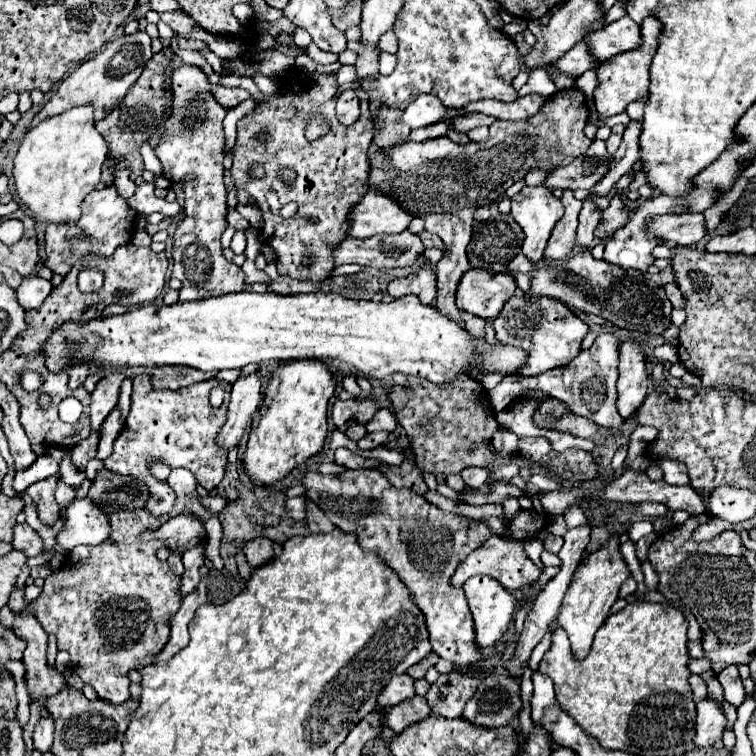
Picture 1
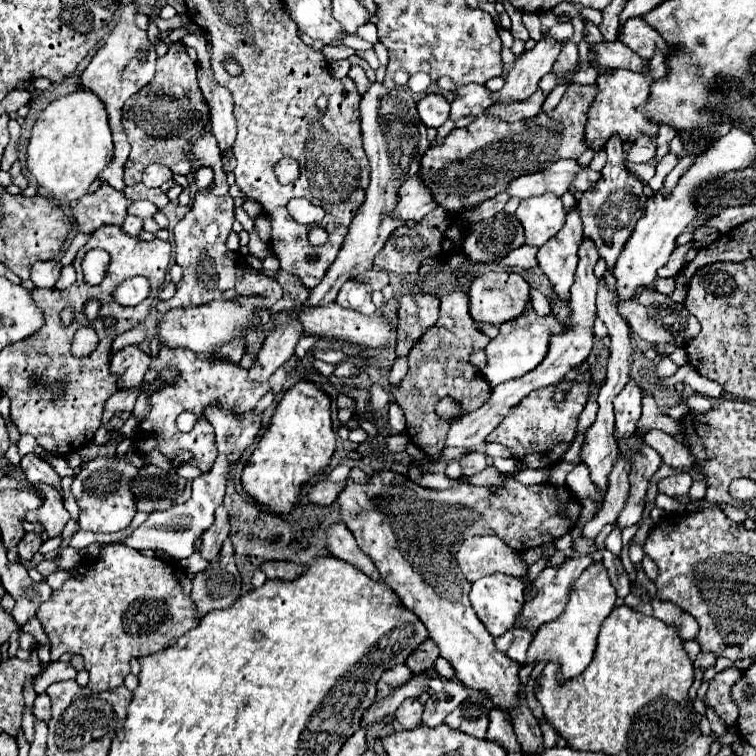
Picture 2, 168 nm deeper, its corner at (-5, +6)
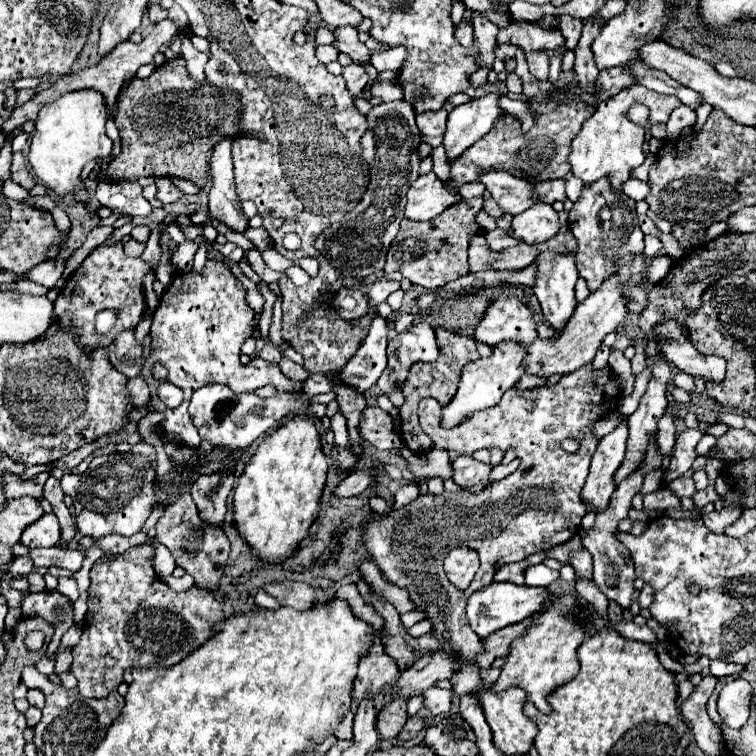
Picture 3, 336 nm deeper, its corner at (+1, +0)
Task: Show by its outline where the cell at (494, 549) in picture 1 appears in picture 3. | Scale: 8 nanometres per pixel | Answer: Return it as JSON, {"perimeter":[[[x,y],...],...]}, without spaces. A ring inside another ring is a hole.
{"perimeter":[[[458,546],[458,548],[450,550],[448,556],[444,558],[446,576],[460,590],[468,588],[474,574],[478,572],[478,566],[480,566],[478,552],[468,546]]]}

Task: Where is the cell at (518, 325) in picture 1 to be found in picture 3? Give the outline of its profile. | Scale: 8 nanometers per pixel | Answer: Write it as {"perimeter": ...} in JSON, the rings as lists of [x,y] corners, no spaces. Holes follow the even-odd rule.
{"perimeter":[[[500,342],[500,344],[496,344],[490,358],[480,358],[476,362],[470,362],[462,370],[460,386],[458,386],[458,392],[456,392],[454,400],[448,406],[444,406],[444,410],[442,410],[442,422],[446,424],[446,428],[456,426],[458,422],[462,422],[466,416],[470,416],[476,410],[486,410],[486,408],[498,404],[502,394],[508,388],[512,388],[524,376],[524,366],[522,364],[524,364],[526,356],[528,356],[528,348],[524,344]]]}

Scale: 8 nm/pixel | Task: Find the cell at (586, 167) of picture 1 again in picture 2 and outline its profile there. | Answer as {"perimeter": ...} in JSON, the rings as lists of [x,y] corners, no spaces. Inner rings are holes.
{"perimeter":[[[558,160],[548,170],[514,178],[506,186],[506,194],[510,198],[520,198],[520,200],[530,198],[530,196],[538,196],[544,192],[552,192],[556,196],[562,196],[568,190],[568,186],[572,184],[578,170],[584,170],[584,168],[578,166],[576,160]]]}

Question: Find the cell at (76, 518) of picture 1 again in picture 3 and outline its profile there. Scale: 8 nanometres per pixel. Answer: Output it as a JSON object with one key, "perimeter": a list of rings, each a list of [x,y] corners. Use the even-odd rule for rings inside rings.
{"perimeter":[[[132,452],[98,456],[90,462],[84,474],[64,474],[60,482],[64,494],[74,500],[72,508],[76,528],[84,536],[92,538],[102,538],[108,534],[136,534],[156,504],[156,496],[152,490],[154,466],[148,462],[146,456]]]}

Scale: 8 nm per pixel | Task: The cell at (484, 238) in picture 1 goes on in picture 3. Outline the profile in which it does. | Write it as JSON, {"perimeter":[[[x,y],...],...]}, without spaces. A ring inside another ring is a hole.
{"perimeter":[[[500,228],[490,230],[490,232],[484,232],[484,236],[486,236],[486,242],[488,242],[490,250],[494,250],[494,252],[518,244],[518,240],[514,236],[510,236],[506,230],[500,230]]]}

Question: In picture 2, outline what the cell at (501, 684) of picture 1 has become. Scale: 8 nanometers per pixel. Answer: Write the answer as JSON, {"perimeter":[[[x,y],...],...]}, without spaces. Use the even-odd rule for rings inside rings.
{"perimeter":[[[472,690],[466,702],[446,716],[446,726],[472,734],[474,738],[484,738],[488,728],[488,710],[492,710],[492,702],[482,692]]]}

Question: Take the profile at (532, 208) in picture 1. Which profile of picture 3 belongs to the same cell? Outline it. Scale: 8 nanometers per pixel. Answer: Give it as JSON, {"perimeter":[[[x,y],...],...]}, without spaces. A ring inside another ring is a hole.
{"perimeter":[[[536,204],[536,208],[528,208],[522,214],[516,214],[512,220],[514,236],[530,246],[542,244],[554,238],[560,230],[558,212],[550,204]]]}

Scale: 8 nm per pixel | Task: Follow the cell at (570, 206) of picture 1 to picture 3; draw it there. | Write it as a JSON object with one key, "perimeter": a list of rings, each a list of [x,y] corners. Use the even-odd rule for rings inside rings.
{"perimeter":[[[544,250],[536,256],[534,260],[536,264],[536,284],[534,284],[534,294],[542,306],[542,314],[546,316],[546,320],[552,324],[554,330],[564,328],[564,322],[568,322],[568,318],[572,316],[574,308],[576,308],[576,298],[574,298],[574,284],[578,280],[578,272],[576,272],[576,264],[574,264],[574,252],[552,252],[552,250]]]}

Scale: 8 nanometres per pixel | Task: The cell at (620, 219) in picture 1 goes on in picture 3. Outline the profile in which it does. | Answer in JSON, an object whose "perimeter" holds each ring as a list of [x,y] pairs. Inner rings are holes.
{"perimeter":[[[600,178],[598,182],[584,186],[578,202],[568,212],[570,230],[578,240],[576,268],[578,274],[588,282],[590,292],[596,292],[602,286],[602,282],[612,272],[616,272],[616,262],[624,254],[644,250],[644,232],[638,226],[636,202],[630,200],[622,190],[616,192],[610,186],[612,184],[608,182],[608,178]]]}

